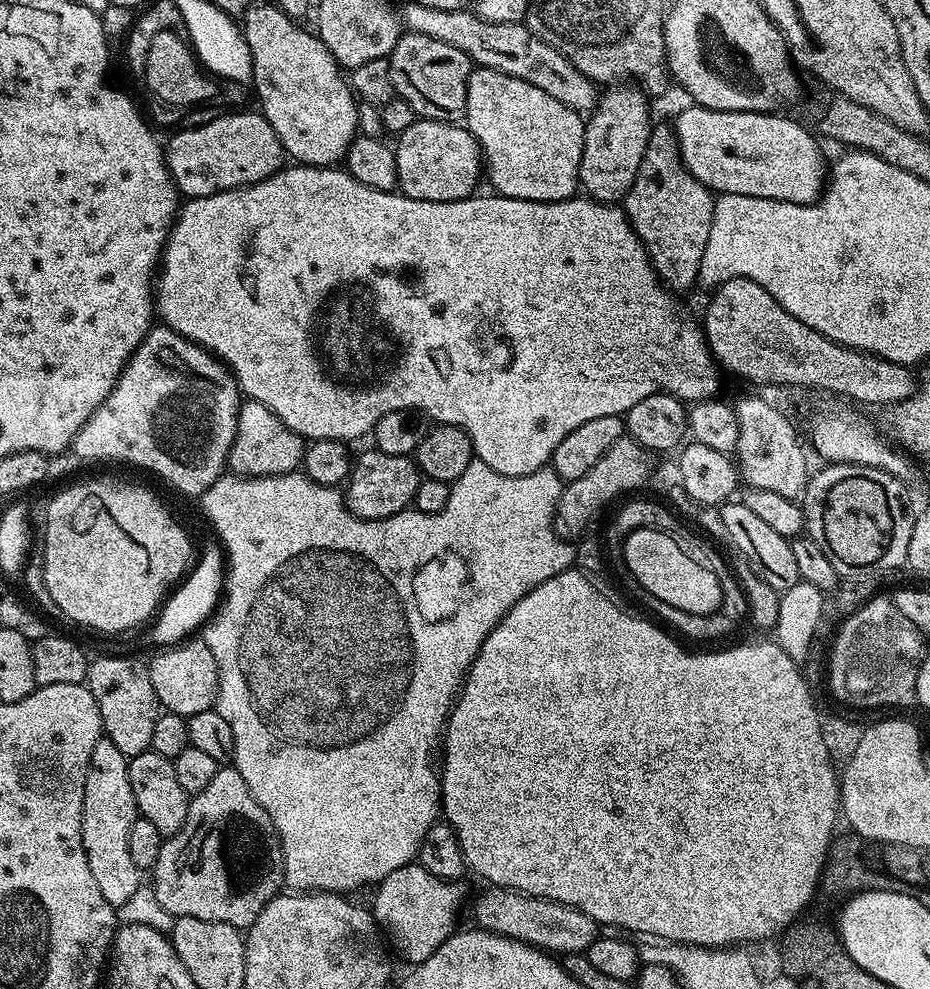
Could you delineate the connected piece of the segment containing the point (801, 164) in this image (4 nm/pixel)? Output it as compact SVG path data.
M687 107L676 116L676 142L680 145L680 157L686 170L690 170L690 174L694 174L702 186L714 194L742 194L750 198L770 198L795 204L813 204L820 198L826 186L826 164L824 168L824 156L820 153L821 141L815 135L812 137L798 121L791 120L785 114Z

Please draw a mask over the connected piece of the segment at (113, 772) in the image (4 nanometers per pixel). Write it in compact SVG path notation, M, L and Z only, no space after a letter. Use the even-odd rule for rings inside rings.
M106 738L94 742L94 754L90 754L90 766L86 774L84 787L84 817L82 818L82 842L86 850L86 862L90 862L90 874L94 874L94 882L98 882L98 890L102 890L102 898L110 902L115 909L120 909L124 902L133 897L134 892L142 885L142 869L134 866L130 859L130 825L136 821L136 799L134 790L130 790L130 770L128 769L129 757L114 746Z

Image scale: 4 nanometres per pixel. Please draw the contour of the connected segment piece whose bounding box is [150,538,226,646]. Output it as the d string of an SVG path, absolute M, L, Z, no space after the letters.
M211 538L199 545L198 555L186 575L175 585L174 591L160 605L151 621L152 640L156 646L175 646L191 637L217 611L226 584L226 553L219 539Z

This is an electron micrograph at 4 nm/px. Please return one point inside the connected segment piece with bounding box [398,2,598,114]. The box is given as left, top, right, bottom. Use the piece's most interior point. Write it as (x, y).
(510, 48)

